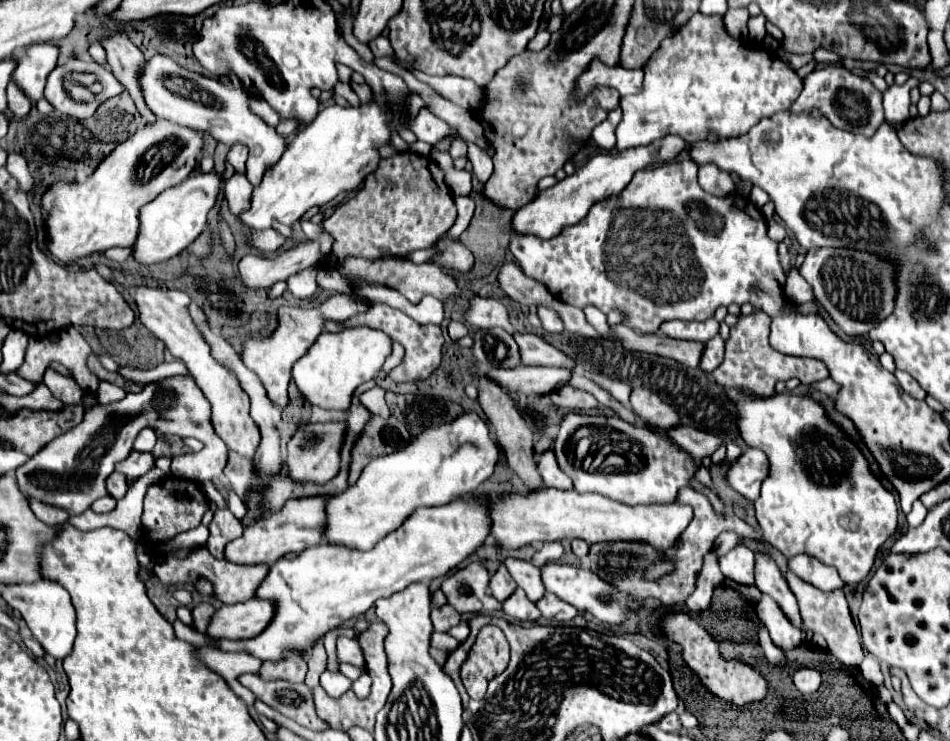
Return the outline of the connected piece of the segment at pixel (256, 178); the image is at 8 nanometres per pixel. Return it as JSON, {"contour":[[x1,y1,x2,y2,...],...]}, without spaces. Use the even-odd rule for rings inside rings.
{"contour":[[153,56,149,62,145,62,141,82,143,82,145,102,153,110,153,114,157,114,157,118,175,122,195,132,209,132,217,142,225,146,235,146,237,142,247,146,249,148,247,178,251,180,253,186,261,182,263,170,271,162,277,162,279,154,283,154,285,150,285,138,273,126,269,126,261,116,251,112,249,94,241,88,233,88,221,78,195,74,181,68,179,64,175,64,165,56],[165,82,173,82,173,88,169,88]]}

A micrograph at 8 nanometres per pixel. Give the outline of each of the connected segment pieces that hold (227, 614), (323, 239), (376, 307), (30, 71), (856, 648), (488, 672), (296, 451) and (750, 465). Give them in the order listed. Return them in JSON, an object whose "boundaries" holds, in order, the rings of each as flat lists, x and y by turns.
{"boundaries":[[[247,600,243,604,233,606,221,606,213,612,207,634,211,638,229,638,229,640,241,640,241,638,255,638,255,634,263,632,263,626,271,620,273,606,271,602,257,602]],[[321,234,315,242,305,242,281,252,279,256,243,256,239,262,237,280,247,288,271,288,279,280,287,280,305,268,317,264,331,250,331,236]],[[373,304,371,310,367,314,349,318,347,322,339,324,339,328,359,328,359,326,367,326,367,328,375,328,375,330,383,330,393,342,399,342,405,348,405,356,401,360,401,364,389,372,389,378,395,382,413,382,413,380,421,380,421,378,429,378,441,362,441,348,443,348,443,334,439,326,421,326,415,320,411,320,409,316,405,316,399,310,389,308,387,304]],[[35,44,25,50,25,54,17,60,17,66,11,74,11,80,23,90,23,94,37,102,43,98,43,86,47,74,57,64,57,48,53,44]],[[787,572,785,578,787,578,787,584,789,584,791,592,797,598,803,626,809,628,809,630,813,630,813,632,819,632,827,640,827,650,837,660,841,660,847,666,859,666,861,660,863,660,863,648,861,648,861,642,859,642,859,632,857,632,857,628,853,624,853,618,849,614,849,606,845,604,843,592,841,590,823,592,823,590,811,586,811,584,803,582,801,578,797,578,791,572]],[[487,624,479,630,477,634,477,640,475,644,471,646,469,650,469,656,467,660,461,664,461,670,459,670,459,676,461,676,461,682,467,690,467,694,473,698,473,700,481,700,485,696,485,690,487,690,487,682,495,676,495,674,501,674,505,668,507,668,507,662,509,662,509,644,505,640,505,634,501,628,493,626,493,624]],[[309,422,299,424,285,448,285,474,299,484,325,484,339,472,341,446,345,440,345,422]],[[747,448,737,460,729,462,727,482,747,500,759,496,763,478,767,476,767,456,757,448]]]}

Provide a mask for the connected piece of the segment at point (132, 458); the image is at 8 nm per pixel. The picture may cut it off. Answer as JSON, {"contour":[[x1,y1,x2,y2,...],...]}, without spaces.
{"contour":[[131,450,129,458,125,458,123,462,117,464,115,470,127,474,127,478,133,482,139,474,145,474,147,470,151,470,155,466,155,458,151,452,139,452,139,450]]}

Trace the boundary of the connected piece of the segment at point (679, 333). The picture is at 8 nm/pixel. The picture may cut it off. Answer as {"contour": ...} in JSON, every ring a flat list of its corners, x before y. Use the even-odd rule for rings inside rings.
{"contour":[[715,318,703,322,685,322,685,320,669,320,661,324,661,334,679,340,697,340,707,342,719,332,719,322]]}

